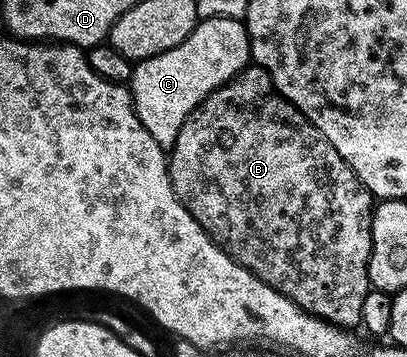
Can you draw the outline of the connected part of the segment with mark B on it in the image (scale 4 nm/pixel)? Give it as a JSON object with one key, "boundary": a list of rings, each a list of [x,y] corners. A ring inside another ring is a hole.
{"boundary":[[[248,66],[242,72],[238,72],[227,83],[222,84],[216,92],[211,92],[202,102],[195,107],[185,118],[181,130],[175,139],[175,145],[169,149],[167,157],[167,169],[169,170],[169,182],[173,186],[173,194],[193,214],[193,218],[205,230],[208,238],[217,247],[229,254],[229,258],[237,261],[242,268],[247,268],[261,282],[265,282],[273,290],[277,290],[285,298],[289,298],[299,307],[304,308],[310,316],[316,316],[319,320],[326,320],[337,328],[355,330],[360,327],[361,305],[365,302],[365,294],[372,291],[369,282],[369,254],[371,253],[371,213],[373,211],[373,197],[369,189],[353,174],[351,167],[333,150],[333,142],[313,126],[313,122],[304,112],[297,110],[284,98],[271,81],[264,68]]]}

